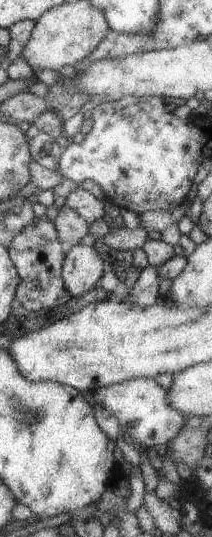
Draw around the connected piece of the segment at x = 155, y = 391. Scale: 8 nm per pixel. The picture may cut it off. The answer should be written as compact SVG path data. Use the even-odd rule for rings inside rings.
M136 378L98 388L94 391L94 401L118 419L120 433L124 437L144 448L170 443L186 419L184 414L168 405L167 389L156 383L154 378Z

